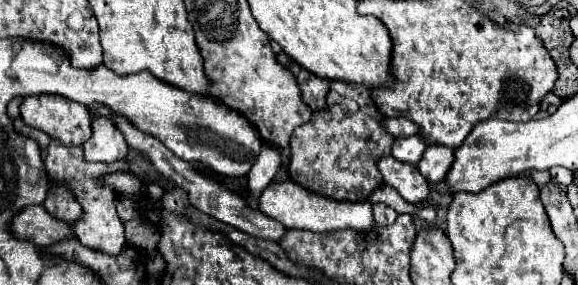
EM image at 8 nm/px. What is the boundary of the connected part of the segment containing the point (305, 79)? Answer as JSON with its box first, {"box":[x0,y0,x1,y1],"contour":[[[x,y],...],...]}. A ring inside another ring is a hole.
{"box":[277,53,331,111],"contour":[[[279,53],[277,59],[291,69],[291,73],[297,77],[297,83],[303,91],[303,99],[305,103],[313,109],[313,111],[321,111],[325,109],[325,99],[327,99],[327,91],[329,91],[329,83],[331,79],[319,79],[317,75],[311,75],[311,71],[299,67],[299,63],[295,63],[287,53]]]}

